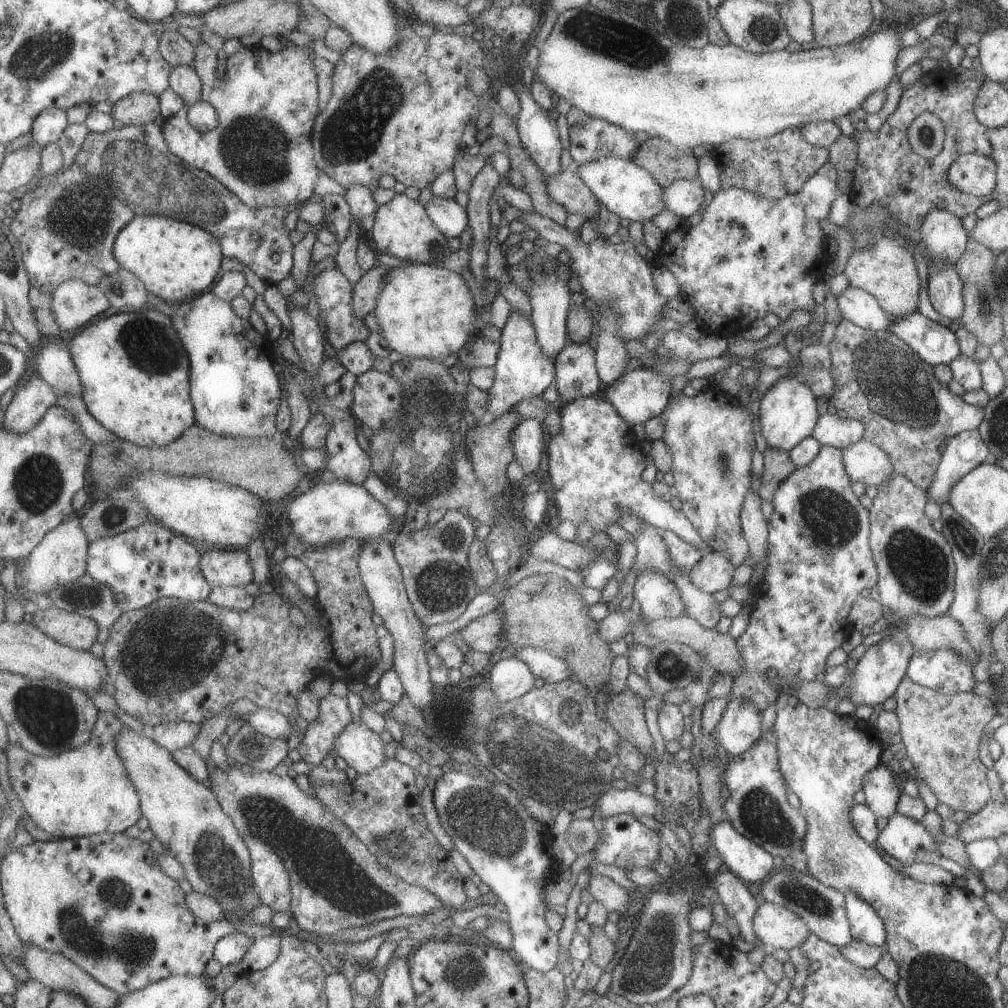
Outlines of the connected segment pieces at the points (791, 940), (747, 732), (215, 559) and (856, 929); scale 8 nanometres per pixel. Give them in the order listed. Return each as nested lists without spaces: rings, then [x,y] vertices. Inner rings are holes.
[[[761,901],[752,923],[756,937],[767,950],[797,948],[810,932],[805,922],[790,910]]]
[[[730,697],[713,731],[725,755],[737,756],[760,738],[761,713],[749,701]]]
[[[208,550],[202,555],[202,571],[213,587],[244,587],[254,582],[252,558],[245,550]]]
[[[849,891],[843,895],[844,913],[849,925],[850,936],[866,945],[883,947],[886,932],[883,921],[872,906]]]

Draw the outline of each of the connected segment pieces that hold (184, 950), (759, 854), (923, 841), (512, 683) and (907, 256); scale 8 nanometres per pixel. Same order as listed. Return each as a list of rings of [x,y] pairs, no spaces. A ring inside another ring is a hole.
[[[101,833],[88,837],[64,838],[54,842],[35,840],[30,845],[13,848],[1,862],[1,882],[4,901],[19,936],[25,943],[35,943],[40,948],[52,953],[64,954],[106,987],[117,991],[119,996],[128,995],[155,981],[174,976],[200,977],[201,974],[205,974],[207,964],[215,959],[215,949],[219,940],[235,930],[234,922],[225,918],[220,921],[205,922],[203,919],[197,918],[190,907],[187,906],[186,893],[181,890],[178,880],[170,878],[157,866],[157,856],[159,855],[149,846],[149,843],[141,842],[141,840],[130,837],[127,833]]]
[[[727,820],[710,827],[708,836],[720,855],[722,867],[744,882],[761,882],[773,872],[773,857],[740,835]]]
[[[893,813],[878,833],[875,842],[889,856],[903,864],[931,863],[949,870],[953,876],[961,876],[961,868],[949,862],[937,852],[930,832],[919,821],[911,820],[899,813]]]
[[[515,656],[501,659],[490,667],[487,679],[498,700],[504,703],[526,695],[541,684],[530,666]]]
[[[881,237],[873,245],[851,253],[842,272],[848,278],[849,286],[871,294],[887,315],[900,318],[917,310],[921,282],[917,279],[911,252],[899,246],[897,240]]]

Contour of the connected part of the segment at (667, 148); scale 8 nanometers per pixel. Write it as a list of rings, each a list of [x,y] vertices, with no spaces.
[[[649,137],[637,147],[631,159],[644,168],[662,189],[677,179],[697,177],[697,156],[692,149],[679,150],[659,137]]]

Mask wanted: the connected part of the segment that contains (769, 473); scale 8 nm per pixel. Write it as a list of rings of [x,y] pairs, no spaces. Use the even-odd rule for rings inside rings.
[[[765,447],[762,452],[763,468],[760,475],[760,487],[756,494],[763,501],[772,502],[773,493],[778,484],[791,474],[796,466],[791,462],[787,451]]]

